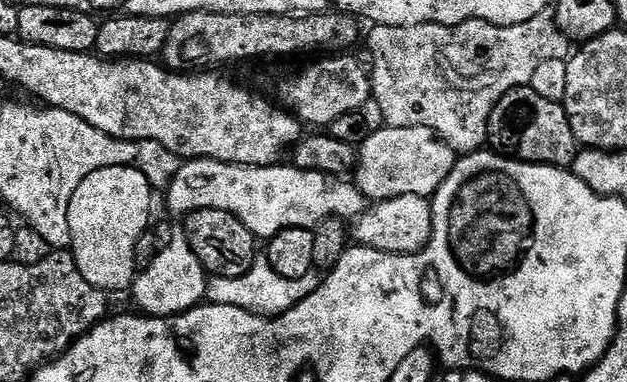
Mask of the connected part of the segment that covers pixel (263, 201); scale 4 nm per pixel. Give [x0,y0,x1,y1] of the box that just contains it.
[165,160,369,240]

